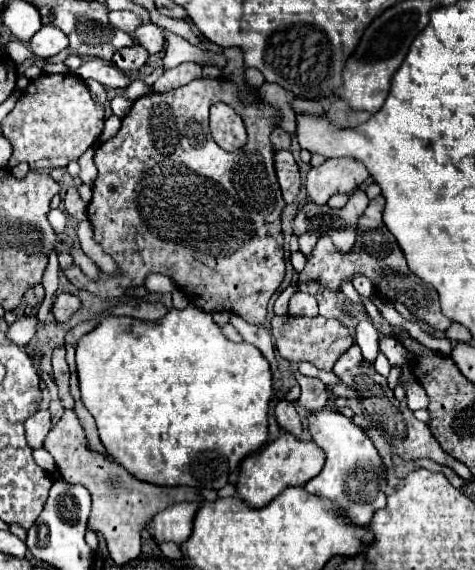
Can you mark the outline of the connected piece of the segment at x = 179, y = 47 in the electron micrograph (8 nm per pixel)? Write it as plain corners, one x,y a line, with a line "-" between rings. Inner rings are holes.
165,31
165,37
167,37
167,47
165,47
165,57
161,61
163,69
173,69
175,65
185,63
185,61
201,63
205,59
205,53
201,49
197,49
195,45
191,45
189,41
185,41
169,31

